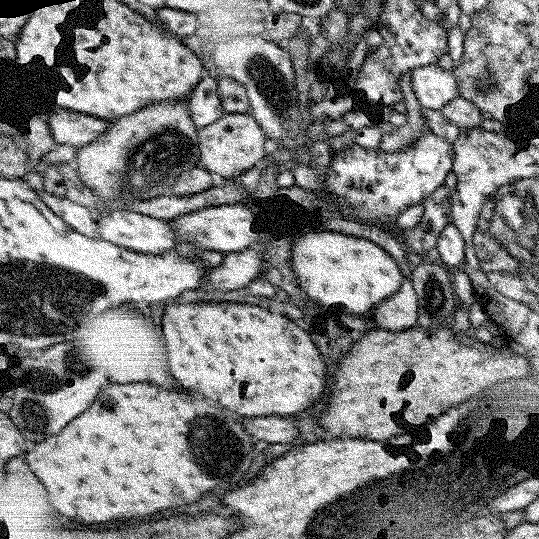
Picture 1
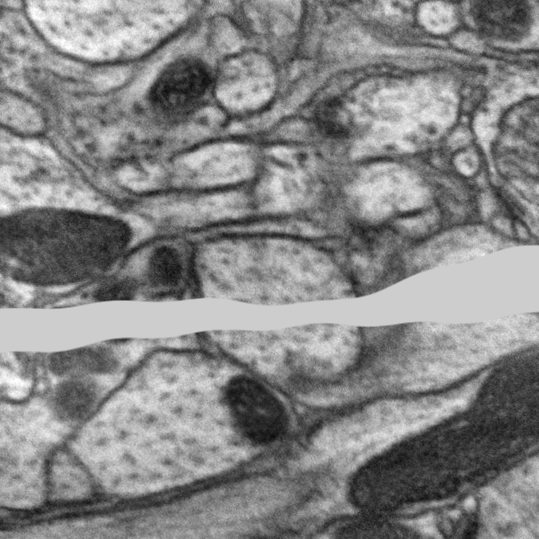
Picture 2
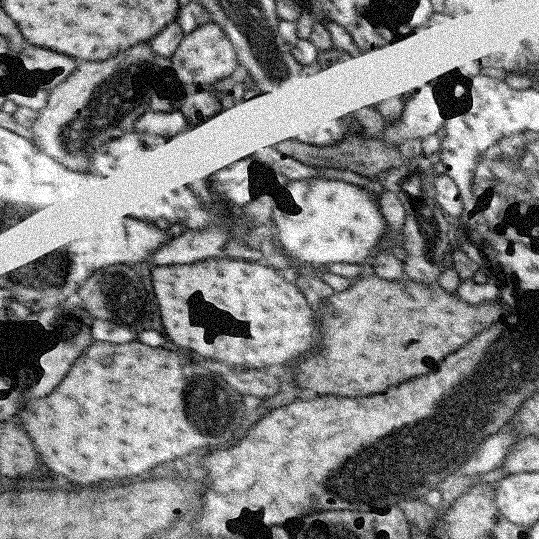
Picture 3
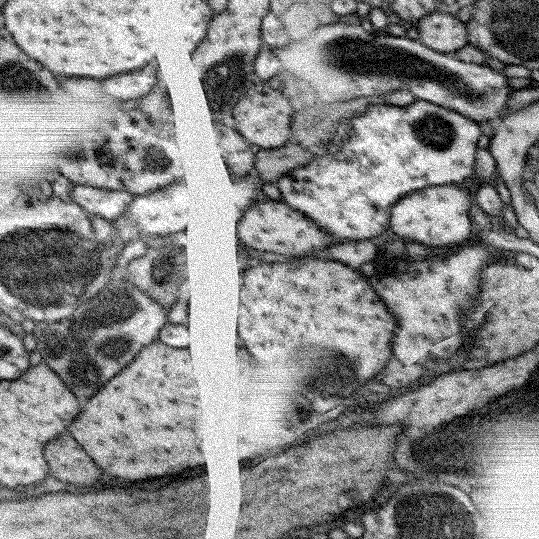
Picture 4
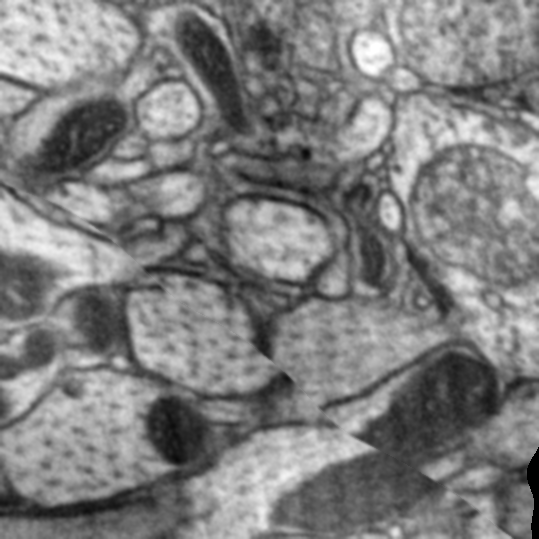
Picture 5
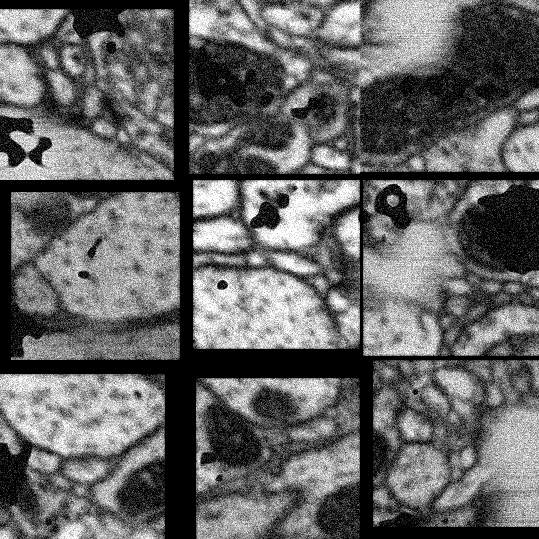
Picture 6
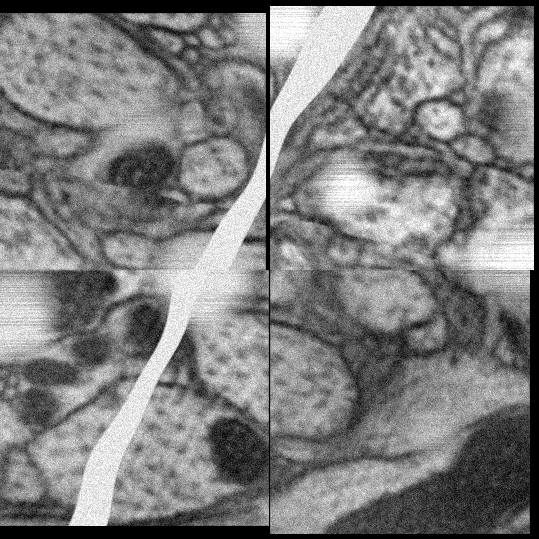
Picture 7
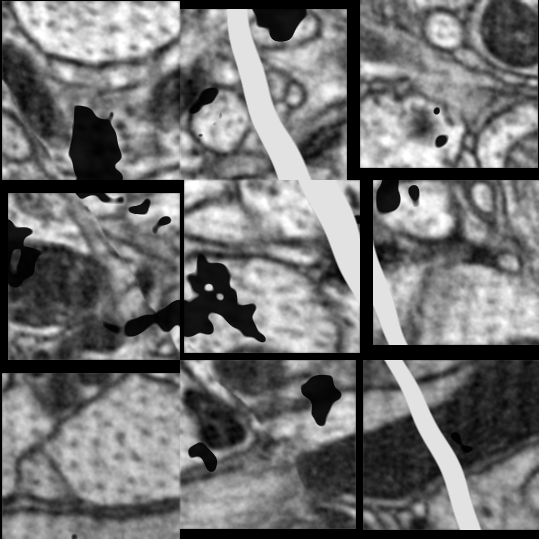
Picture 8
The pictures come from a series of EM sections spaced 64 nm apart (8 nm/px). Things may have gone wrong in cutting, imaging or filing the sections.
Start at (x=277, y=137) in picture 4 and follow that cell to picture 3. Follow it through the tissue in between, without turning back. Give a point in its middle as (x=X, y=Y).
(x=203, y=56)

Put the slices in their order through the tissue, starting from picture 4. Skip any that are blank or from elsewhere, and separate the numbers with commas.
4, 8, 6, 2, 7, 1, 5, 3

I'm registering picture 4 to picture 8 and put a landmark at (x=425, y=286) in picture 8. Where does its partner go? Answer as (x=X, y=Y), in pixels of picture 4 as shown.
(x=448, y=293)

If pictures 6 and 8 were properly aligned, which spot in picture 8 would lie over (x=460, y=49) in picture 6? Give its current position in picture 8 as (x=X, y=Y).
(x=482, y=389)

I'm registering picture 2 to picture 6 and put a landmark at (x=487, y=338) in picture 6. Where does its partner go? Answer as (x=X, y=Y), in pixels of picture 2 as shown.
(x=506, y=102)

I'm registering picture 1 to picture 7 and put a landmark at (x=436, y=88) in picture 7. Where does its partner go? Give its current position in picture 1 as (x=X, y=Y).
(x=423, y=55)

